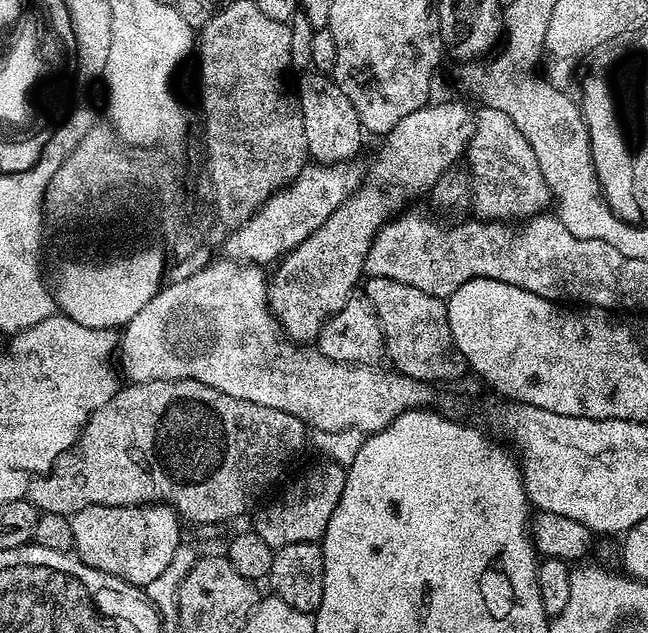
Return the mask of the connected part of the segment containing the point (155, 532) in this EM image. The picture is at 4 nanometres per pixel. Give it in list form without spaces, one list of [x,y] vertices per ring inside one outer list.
[[[166,504],[86,506],[86,510],[78,510],[70,519],[75,555],[86,566],[122,578],[127,584],[147,586],[154,582],[182,543],[181,517]]]

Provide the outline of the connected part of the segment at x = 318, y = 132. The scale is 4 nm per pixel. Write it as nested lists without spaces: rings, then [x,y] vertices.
[[[308,70],[303,73],[298,87],[298,99],[302,110],[302,123],[306,126],[306,146],[308,155],[318,164],[343,164],[355,161],[360,152],[360,136],[362,129],[358,110],[350,106],[350,98],[342,94],[342,90],[331,75]]]

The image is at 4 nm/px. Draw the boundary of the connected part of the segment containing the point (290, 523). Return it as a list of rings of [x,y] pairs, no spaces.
[[[327,458],[319,462],[321,464],[312,464],[301,476],[294,477],[277,500],[255,509],[250,528],[262,542],[266,542],[266,546],[275,550],[294,542],[315,544],[323,541],[326,526],[330,526],[330,514],[334,514],[338,498],[342,498],[342,490],[346,490],[346,468]]]

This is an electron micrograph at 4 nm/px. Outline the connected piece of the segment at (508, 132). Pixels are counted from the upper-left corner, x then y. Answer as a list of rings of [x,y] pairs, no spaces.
[[[487,106],[481,109],[475,117],[472,137],[466,149],[466,168],[472,182],[470,204],[473,209],[476,207],[475,215],[489,222],[523,222],[529,216],[543,213],[547,209],[544,207],[553,203],[552,191],[546,186],[546,178],[542,178],[542,166],[538,166],[538,158],[534,158],[530,142],[524,137],[522,130],[518,130],[518,126],[514,126],[514,122],[510,122],[510,118],[502,114],[502,110]]]

